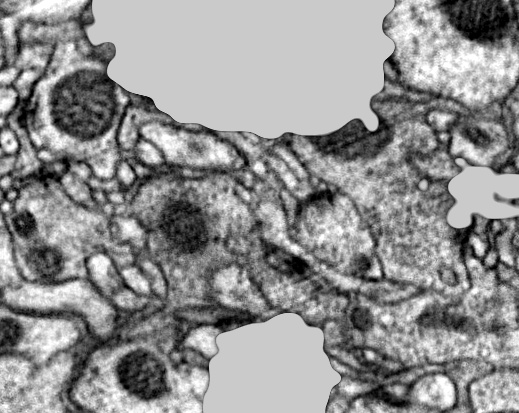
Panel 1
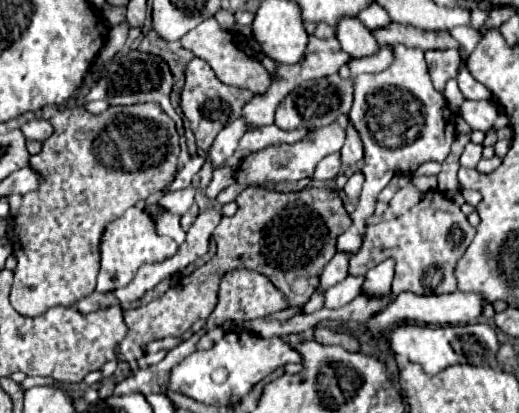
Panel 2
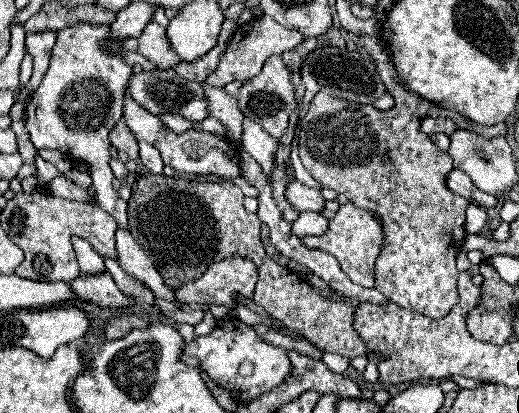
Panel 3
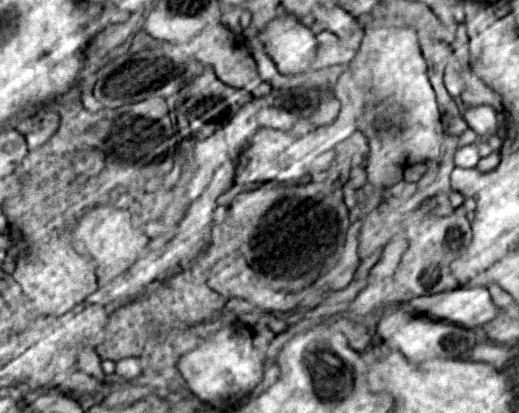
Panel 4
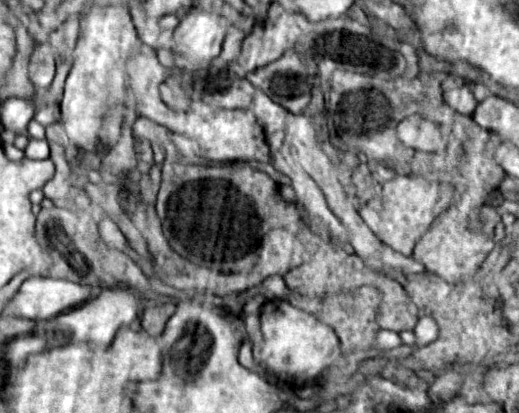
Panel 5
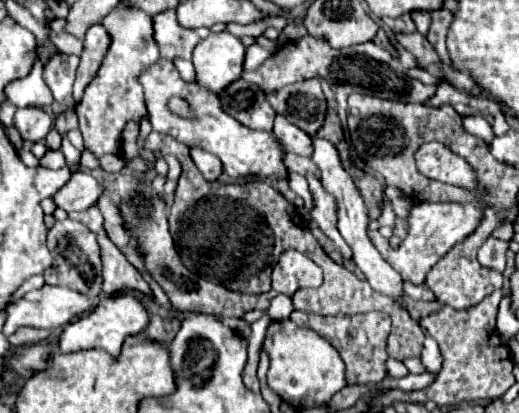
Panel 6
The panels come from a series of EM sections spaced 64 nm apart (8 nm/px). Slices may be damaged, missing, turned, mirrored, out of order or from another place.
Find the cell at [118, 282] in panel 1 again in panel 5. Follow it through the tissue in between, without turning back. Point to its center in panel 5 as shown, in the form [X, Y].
[112, 236]

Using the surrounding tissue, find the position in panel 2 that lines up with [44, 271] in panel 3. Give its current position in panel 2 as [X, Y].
[427, 284]

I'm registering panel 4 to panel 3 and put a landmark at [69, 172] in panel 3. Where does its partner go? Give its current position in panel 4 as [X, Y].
[405, 184]

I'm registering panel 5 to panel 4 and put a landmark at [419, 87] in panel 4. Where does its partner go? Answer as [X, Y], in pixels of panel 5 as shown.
[79, 76]

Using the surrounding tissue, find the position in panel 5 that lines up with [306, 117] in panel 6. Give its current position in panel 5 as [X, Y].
[288, 94]

